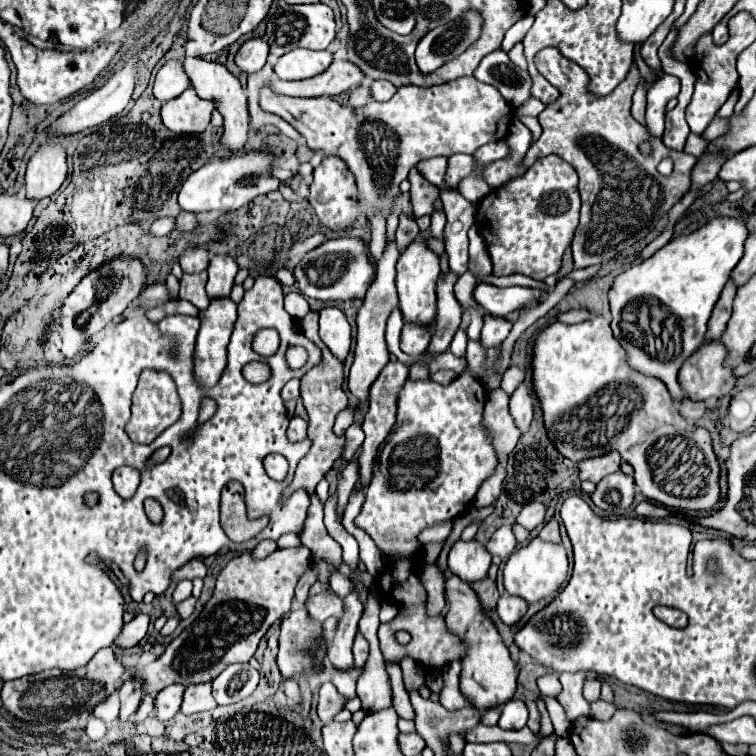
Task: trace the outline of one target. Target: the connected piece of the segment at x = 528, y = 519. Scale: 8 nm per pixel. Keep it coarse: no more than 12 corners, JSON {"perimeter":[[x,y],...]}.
{"perimeter":[[529,500],[516,516],[516,524],[534,530],[544,522],[546,506]]}

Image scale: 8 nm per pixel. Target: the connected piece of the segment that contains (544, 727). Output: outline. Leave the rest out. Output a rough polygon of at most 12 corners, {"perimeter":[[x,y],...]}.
{"perimeter":[[541,698],[536,700],[541,714],[541,728],[538,739],[553,733],[553,725]]}

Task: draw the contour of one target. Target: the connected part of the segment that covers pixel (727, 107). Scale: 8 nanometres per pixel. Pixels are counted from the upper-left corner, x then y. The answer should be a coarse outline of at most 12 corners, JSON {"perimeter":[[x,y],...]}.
{"perimeter":[[736,92],[718,110],[718,118],[728,120],[734,114],[734,104],[738,100]]}

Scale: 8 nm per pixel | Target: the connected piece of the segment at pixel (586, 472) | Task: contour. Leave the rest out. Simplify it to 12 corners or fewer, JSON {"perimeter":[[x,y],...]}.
{"perimeter":[[620,454],[582,460],[580,480],[598,484],[620,470]]}

